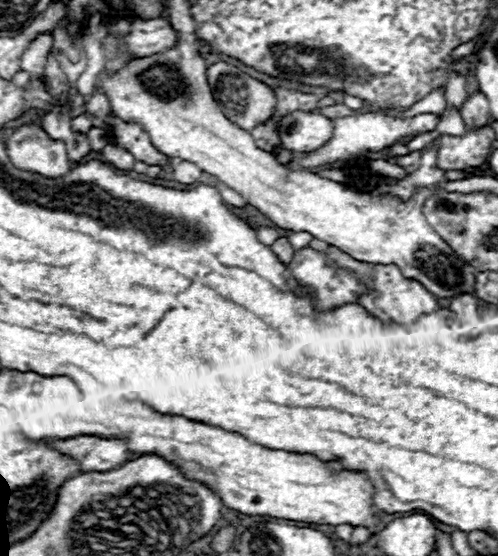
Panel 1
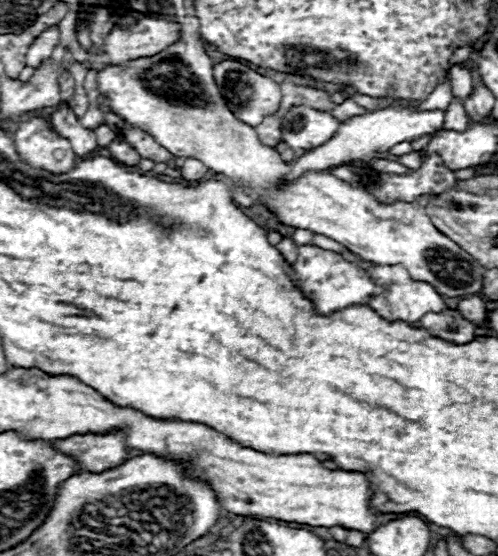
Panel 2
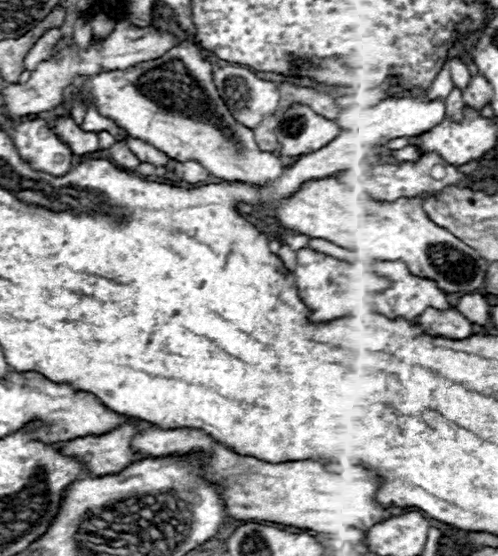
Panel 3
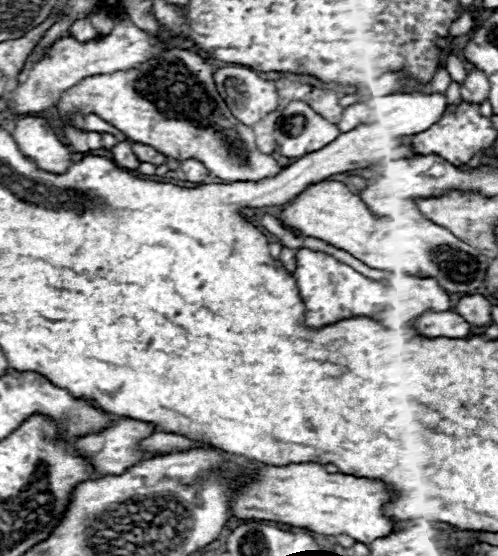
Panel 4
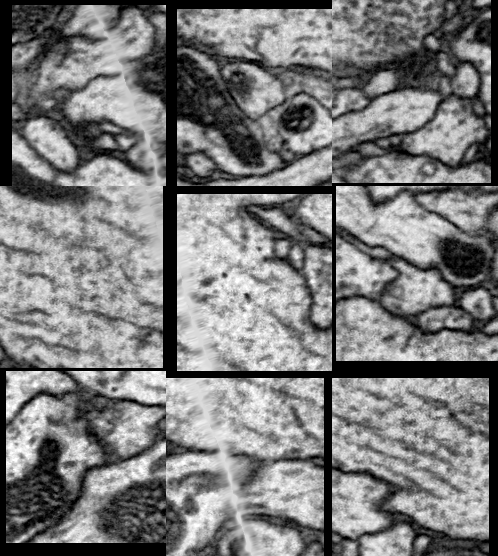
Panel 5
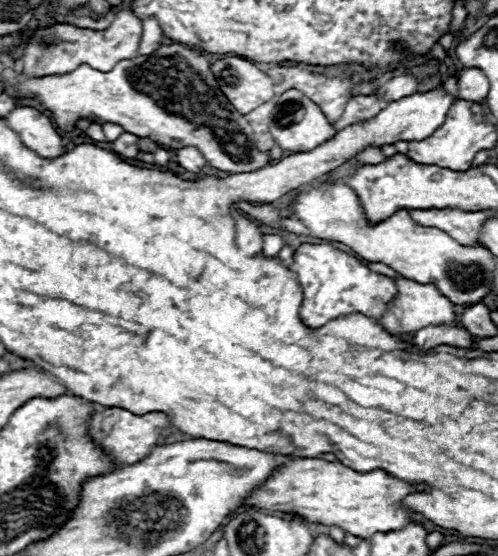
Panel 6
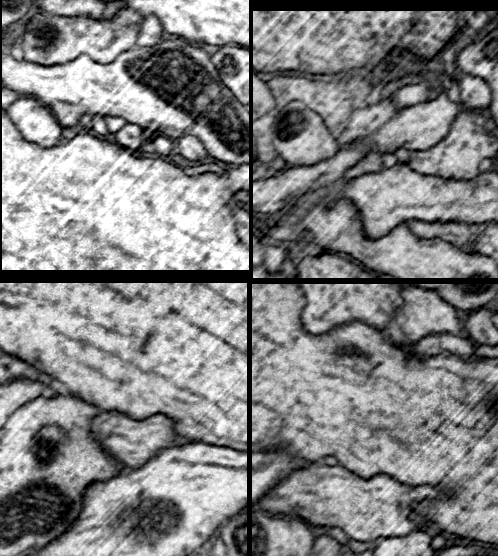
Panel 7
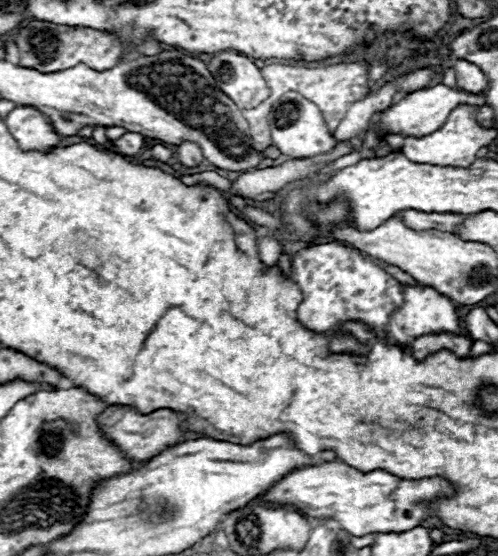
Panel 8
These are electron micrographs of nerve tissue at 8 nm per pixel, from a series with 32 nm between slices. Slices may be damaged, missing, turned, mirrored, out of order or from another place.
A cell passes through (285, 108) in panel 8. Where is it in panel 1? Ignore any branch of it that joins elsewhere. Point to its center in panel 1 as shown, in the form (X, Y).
(300, 131)

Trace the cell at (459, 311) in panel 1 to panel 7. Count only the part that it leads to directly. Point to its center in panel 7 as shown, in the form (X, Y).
(480, 326)

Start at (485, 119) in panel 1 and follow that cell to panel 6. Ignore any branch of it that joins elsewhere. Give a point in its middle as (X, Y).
(473, 86)

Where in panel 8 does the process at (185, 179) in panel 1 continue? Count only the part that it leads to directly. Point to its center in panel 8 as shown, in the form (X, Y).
(190, 154)

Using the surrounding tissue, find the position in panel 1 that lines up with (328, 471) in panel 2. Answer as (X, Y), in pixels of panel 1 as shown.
(335, 470)

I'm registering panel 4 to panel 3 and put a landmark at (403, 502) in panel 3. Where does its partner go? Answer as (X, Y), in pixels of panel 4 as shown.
(406, 515)

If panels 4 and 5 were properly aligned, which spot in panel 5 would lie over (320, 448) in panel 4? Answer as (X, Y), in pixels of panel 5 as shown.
(308, 443)

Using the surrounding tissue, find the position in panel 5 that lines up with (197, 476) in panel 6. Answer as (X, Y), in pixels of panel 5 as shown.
(190, 488)

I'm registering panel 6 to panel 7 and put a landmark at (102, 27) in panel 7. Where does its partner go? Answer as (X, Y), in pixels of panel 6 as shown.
(100, 35)

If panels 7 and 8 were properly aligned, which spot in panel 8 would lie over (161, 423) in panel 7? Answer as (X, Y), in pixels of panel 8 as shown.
(163, 418)

